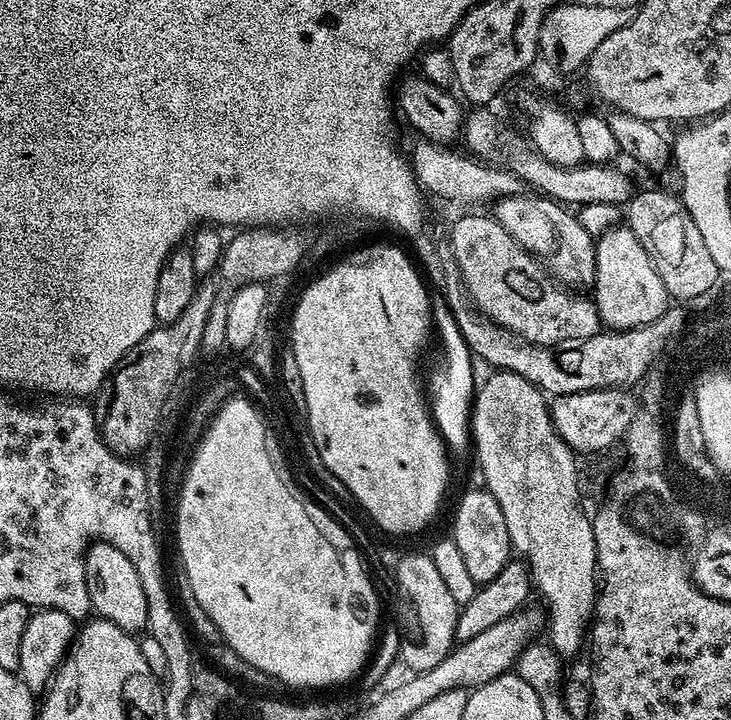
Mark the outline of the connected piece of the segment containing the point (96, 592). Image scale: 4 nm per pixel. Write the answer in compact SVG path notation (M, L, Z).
M93 542L84 556L86 566L86 590L90 594L92 612L97 617L114 622L122 630L140 634L150 624L150 592L146 582L134 570L134 562L126 558L122 550L109 544Z

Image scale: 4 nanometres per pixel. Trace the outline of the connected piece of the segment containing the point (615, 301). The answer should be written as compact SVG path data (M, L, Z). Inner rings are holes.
M626 226L604 231L596 240L596 283L594 303L601 325L608 330L641 328L656 319L670 307L670 297L658 270L654 270L650 254L634 238Z

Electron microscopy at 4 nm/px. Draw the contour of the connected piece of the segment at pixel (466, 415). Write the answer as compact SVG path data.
M436 294L431 297L432 323L435 335L440 335L440 352L444 357L436 364L432 377L427 377L426 384L430 389L430 411L440 437L444 439L444 447L449 453L469 451L472 438L472 401L474 389L478 379L472 373L474 357L468 349L468 344L462 338L462 330L458 330L458 322L454 322L454 314L450 310L448 301L443 295Z

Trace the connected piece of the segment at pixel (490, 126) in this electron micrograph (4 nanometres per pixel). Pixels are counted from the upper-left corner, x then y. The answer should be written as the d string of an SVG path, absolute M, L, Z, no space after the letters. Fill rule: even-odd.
M476 106L467 113L462 133L463 143L468 143L467 151L476 158L492 158L488 156L508 156L506 167L522 178L525 185L534 187L543 195L565 205L581 206L590 203L610 203L623 206L632 199L634 187L632 180L617 166L609 166L596 163L582 163L577 168L563 168L554 162L550 162L532 147L531 143L520 143L512 136L508 137L506 129L500 125L498 117L492 113L493 109L488 106Z

